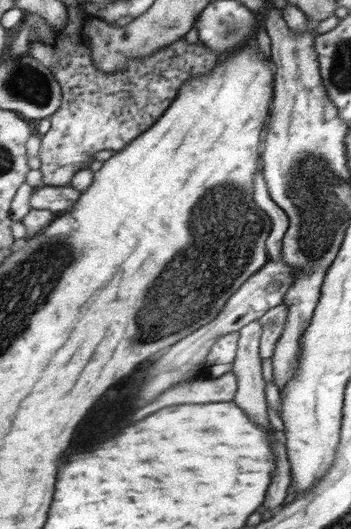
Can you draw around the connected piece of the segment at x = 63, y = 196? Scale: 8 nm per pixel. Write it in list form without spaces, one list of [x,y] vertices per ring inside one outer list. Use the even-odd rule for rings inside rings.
[[[71,184],[68,186],[44,186],[35,189],[32,194],[31,205],[35,210],[49,210],[65,213],[77,204],[84,191],[80,191]]]

